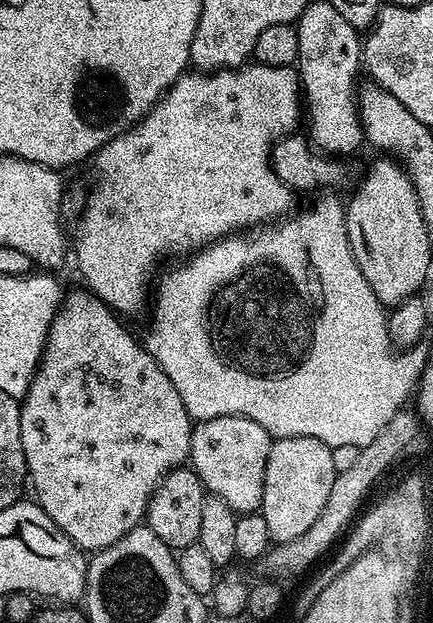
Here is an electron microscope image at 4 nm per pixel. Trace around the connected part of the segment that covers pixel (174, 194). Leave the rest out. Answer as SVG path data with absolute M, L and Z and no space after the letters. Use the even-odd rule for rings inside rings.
M248 63L246 65L240 65L238 69L216 69L214 71L187 71L184 72L182 77L179 77L172 83L171 88L163 94L163 98L153 106L153 108L144 116L136 125L126 129L119 137L114 137L109 143L105 143L99 148L99 152L95 154L93 158L93 164L95 164L95 186L90 186L87 194L87 203L83 207L83 212L78 218L77 224L79 224L79 230L75 233L75 243L73 239L73 261L79 264L79 273L83 276L82 284L86 286L90 292L94 293L96 297L100 297L110 309L114 309L116 313L120 315L126 315L126 313L135 313L143 304L148 304L149 301L149 289L147 293L147 284L151 281L151 272L155 269L155 264L158 263L162 257L167 257L170 253L187 253L192 251L198 251L214 242L222 241L225 237L230 237L240 231L250 230L252 227L262 226L264 223L275 223L280 219L286 218L288 214L292 212L291 209L291 197L293 197L293 191L285 183L281 183L281 179L277 179L277 175L273 171L271 166L271 149L282 137L290 137L296 132L295 129L301 125L301 86L299 83L298 72L292 66L286 65L285 67L269 67L268 65L260 65L258 63Z

